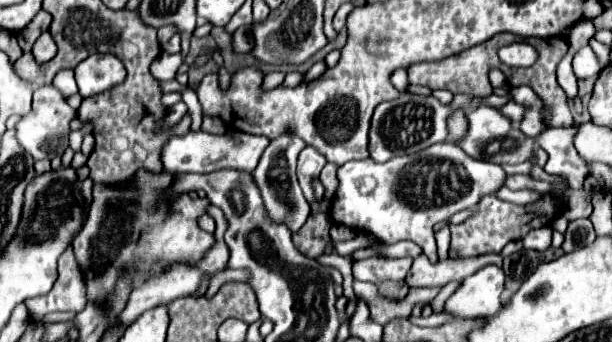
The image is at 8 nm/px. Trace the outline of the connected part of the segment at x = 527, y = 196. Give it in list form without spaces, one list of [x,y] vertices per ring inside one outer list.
[[[524,191],[524,193],[514,193],[512,199],[506,199],[506,201],[518,203],[518,205],[530,205],[530,203],[536,203],[538,199],[540,199],[538,191]]]

